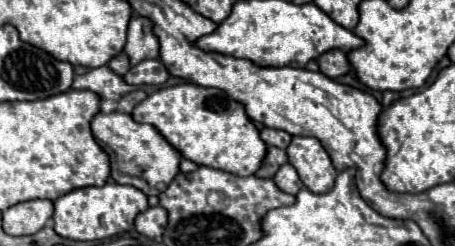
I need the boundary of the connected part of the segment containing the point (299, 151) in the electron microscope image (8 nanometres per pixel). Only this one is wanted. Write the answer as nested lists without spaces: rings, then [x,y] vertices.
[[[293,136],[287,146],[289,164],[297,170],[301,182],[315,194],[323,194],[333,188],[337,170],[331,164],[329,154],[311,136]]]

